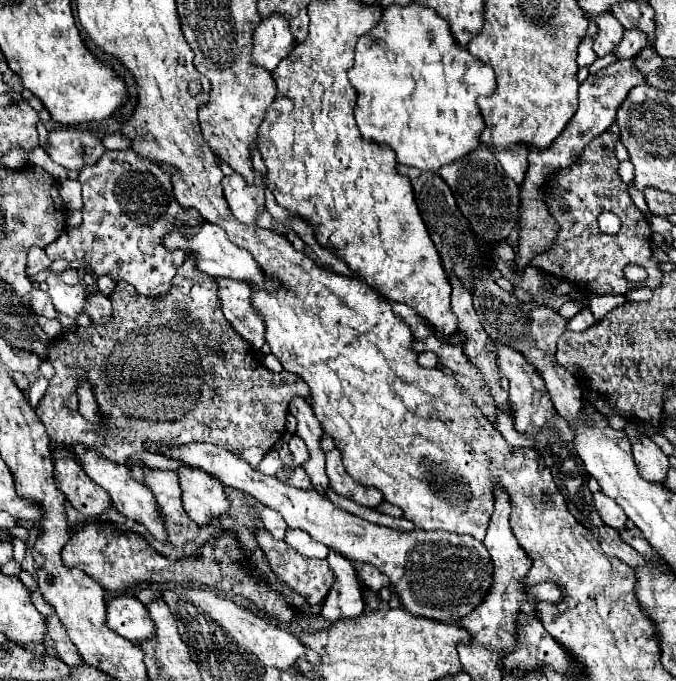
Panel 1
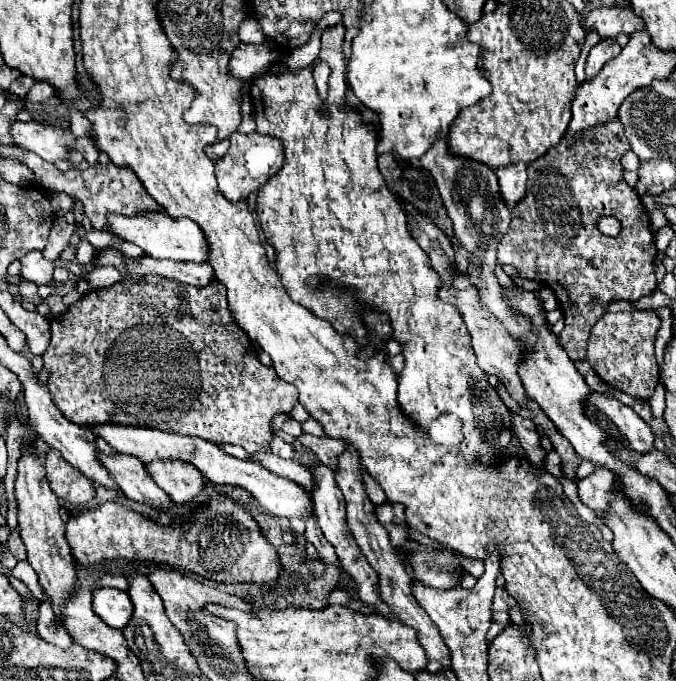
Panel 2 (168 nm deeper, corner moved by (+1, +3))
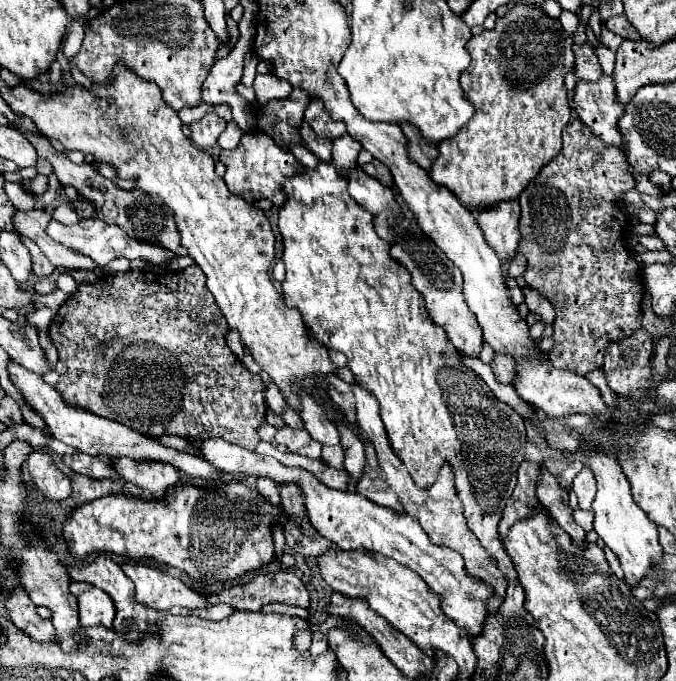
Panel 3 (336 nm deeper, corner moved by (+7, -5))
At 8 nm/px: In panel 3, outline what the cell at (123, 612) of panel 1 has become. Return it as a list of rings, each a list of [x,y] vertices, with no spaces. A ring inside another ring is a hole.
[[[89,588],[83,594],[79,594],[77,608],[79,608],[79,624],[81,626],[111,628],[111,622],[115,618],[115,604],[103,590]]]

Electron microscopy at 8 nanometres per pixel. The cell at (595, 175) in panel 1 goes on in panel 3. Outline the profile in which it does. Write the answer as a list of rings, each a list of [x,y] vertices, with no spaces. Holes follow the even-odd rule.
[[[575,120],[563,130],[563,148],[559,156],[549,162],[539,178],[519,196],[521,242],[517,252],[527,258],[523,278],[533,290],[547,298],[557,312],[553,324],[555,344],[549,352],[549,360],[553,366],[581,376],[603,366],[609,342],[627,338],[641,328],[641,300],[645,292],[643,270],[631,258],[627,246],[621,244],[629,230],[629,218],[619,208],[619,202],[621,192],[627,190],[631,190],[631,178],[627,178],[625,158],[619,158],[619,150],[599,146],[597,138],[591,138],[591,130]]]

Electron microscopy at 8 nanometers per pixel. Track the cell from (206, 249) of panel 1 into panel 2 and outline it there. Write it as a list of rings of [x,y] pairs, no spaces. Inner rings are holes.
[[[153,212],[153,214],[135,214],[131,218],[111,214],[109,216],[109,230],[115,232],[125,242],[137,244],[143,248],[151,258],[169,258],[169,260],[181,260],[181,262],[207,262],[209,258],[209,244],[205,240],[205,232],[201,226],[189,218],[177,218],[173,220],[165,212]]]

